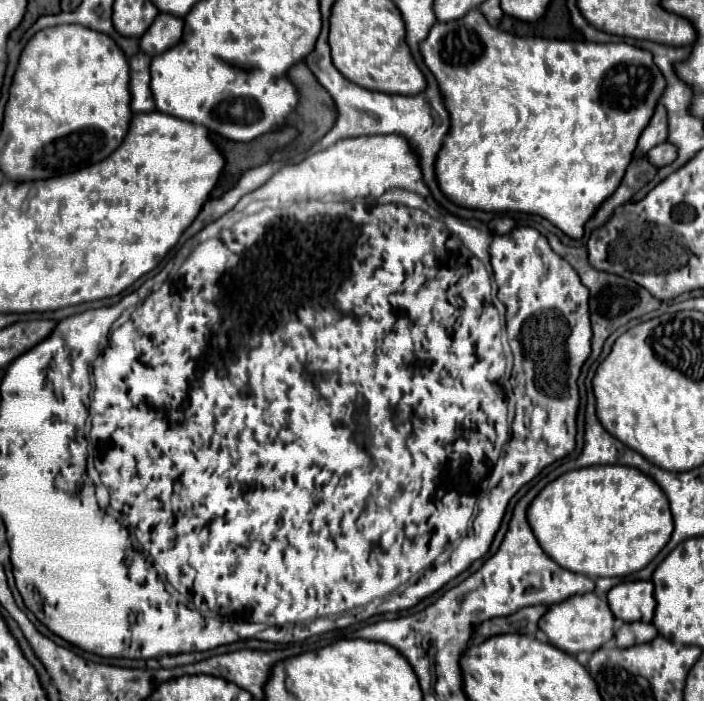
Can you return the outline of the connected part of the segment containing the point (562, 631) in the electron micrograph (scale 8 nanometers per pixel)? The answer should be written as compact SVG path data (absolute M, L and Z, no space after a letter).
M585 593L585 595L573 595L561 603L551 605L549 613L545 613L545 617L541 617L539 629L547 635L551 645L559 647L565 653L571 653L571 655L577 655L579 651L593 653L599 647L603 647L607 641L613 639L615 617L605 599L597 597L595 593Z

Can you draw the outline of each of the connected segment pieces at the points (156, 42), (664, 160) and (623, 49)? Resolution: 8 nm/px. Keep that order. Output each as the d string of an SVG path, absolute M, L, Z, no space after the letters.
M159 13L157 21L153 21L153 25L139 39L139 45L141 45L141 51L149 53L149 57L155 57L165 49L171 49L173 45L177 45L181 35L183 35L183 17Z
M661 143L649 151L649 161L655 167L665 167L677 159L677 147L673 143Z
M471 9L467 17L451 21L451 29L449 29L449 23L435 23L427 39L421 43L421 53L423 53L425 65L437 77L441 93L445 97L447 111L451 113L451 129L437 157L437 181L441 185L441 191L453 203L471 207L471 209L523 211L523 213L541 215L547 221L551 221L557 229L561 229L565 235L569 235L571 239L583 237L585 223L595 215L601 203L609 199L619 187L633 159L637 141L643 129L647 127L649 119L653 117L655 105L667 87L663 73L653 63L653 55L645 49L639 49L629 43L585 43L585 41L559 41L559 39L543 39L543 37L517 37L517 35L491 27L485 15L481 13L481 9Z

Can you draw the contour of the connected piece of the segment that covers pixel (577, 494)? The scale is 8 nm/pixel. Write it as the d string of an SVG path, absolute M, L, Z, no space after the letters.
M603 465L567 471L549 483L529 507L529 525L543 551L561 567L587 577L623 577L643 569L671 539L673 517L661 487L633 467Z

